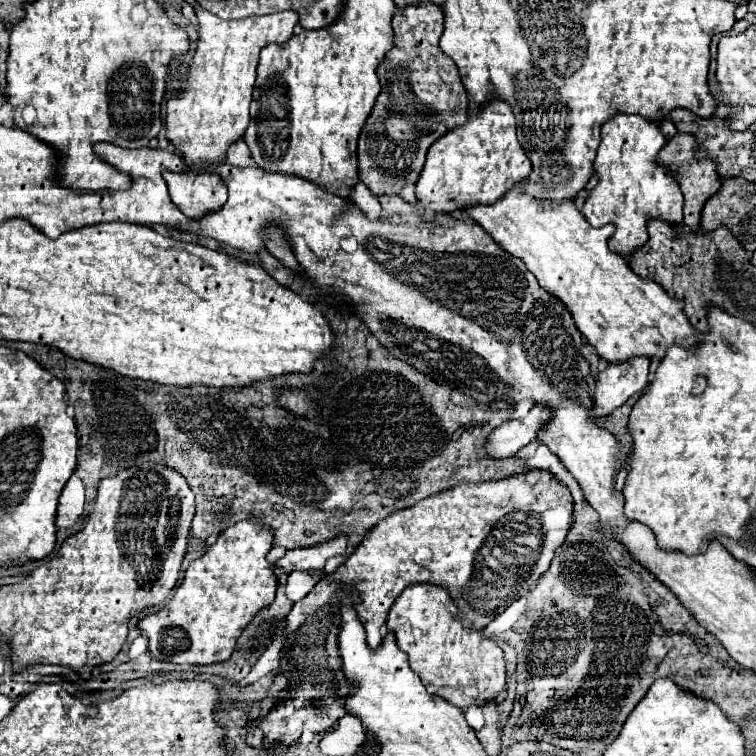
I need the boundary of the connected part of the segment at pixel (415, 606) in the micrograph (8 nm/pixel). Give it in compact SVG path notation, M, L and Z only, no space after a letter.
M419 583L409 585L399 597L397 603L391 607L387 617L387 629L395 633L397 645L401 651L409 655L411 669L421 677L425 689L447 703L467 709L471 705L485 705L491 701L499 701L505 693L505 657L501 647L493 639L483 639L483 631L471 631L469 621L461 615L461 611L453 605L449 593L443 587Z

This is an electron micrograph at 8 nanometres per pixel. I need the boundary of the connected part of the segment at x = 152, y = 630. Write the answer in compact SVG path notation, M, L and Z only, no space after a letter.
M239 521L219 535L217 543L189 565L173 599L155 611L155 615L145 615L137 623L141 633L147 635L151 657L187 665L227 661L247 623L275 599L277 577L265 559L271 545L271 531L259 527L255 521Z

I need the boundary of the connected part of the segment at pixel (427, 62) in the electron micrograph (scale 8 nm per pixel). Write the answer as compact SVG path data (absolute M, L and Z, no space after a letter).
M429 1L397 9L393 33L393 49L377 67L381 93L361 131L357 149L359 179L375 195L397 195L409 181L417 181L431 143L443 131L459 127L469 111L457 65L439 47L443 9Z

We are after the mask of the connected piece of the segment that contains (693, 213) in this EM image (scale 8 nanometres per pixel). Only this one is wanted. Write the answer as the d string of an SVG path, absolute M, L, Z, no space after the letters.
M675 135L657 155L657 163L661 165L667 165L673 175L677 177L677 183L681 185L681 193L685 195L685 219L683 223L691 229L691 231L699 231L699 221L701 221L701 209L705 205L705 201L709 197L713 197L719 187L721 187L721 177L717 175L715 171L715 163L709 161L709 159L695 159L695 153L697 153L697 147L695 147L695 139L691 135Z

